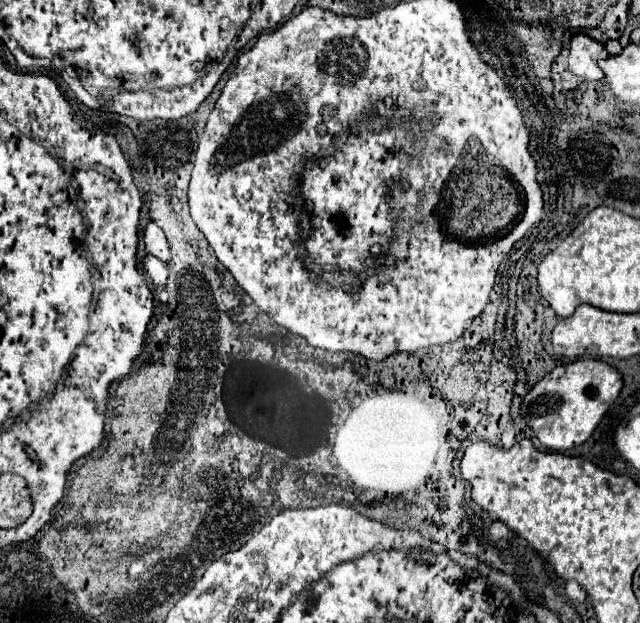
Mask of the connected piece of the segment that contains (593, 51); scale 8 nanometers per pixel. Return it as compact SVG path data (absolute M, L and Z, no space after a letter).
M577 33L571 37L571 53L569 53L569 69L579 75L587 77L587 81L603 79L603 73L597 65L599 59L607 59L609 53L603 43L591 39L589 35Z

